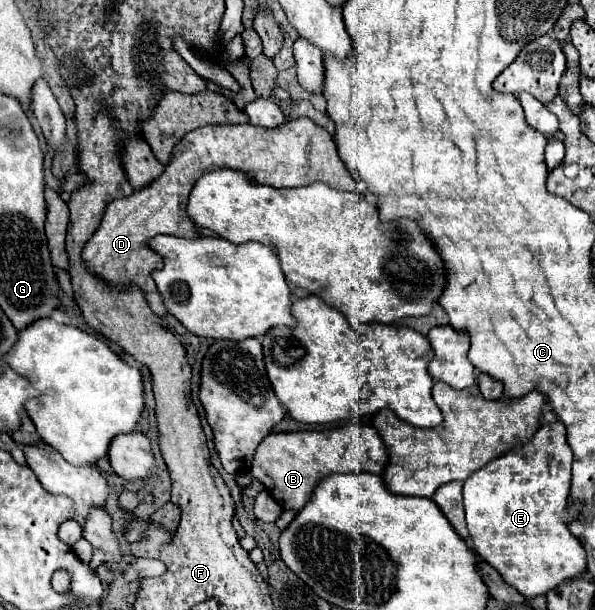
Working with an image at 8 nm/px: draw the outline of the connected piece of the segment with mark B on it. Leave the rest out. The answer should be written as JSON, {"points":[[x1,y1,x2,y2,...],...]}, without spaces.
{"points":[[345,424,323,432,285,432,269,434,253,456,251,478,259,480,283,510,299,512,311,498,315,486,337,472,383,474,387,466,387,448,371,424]]}

